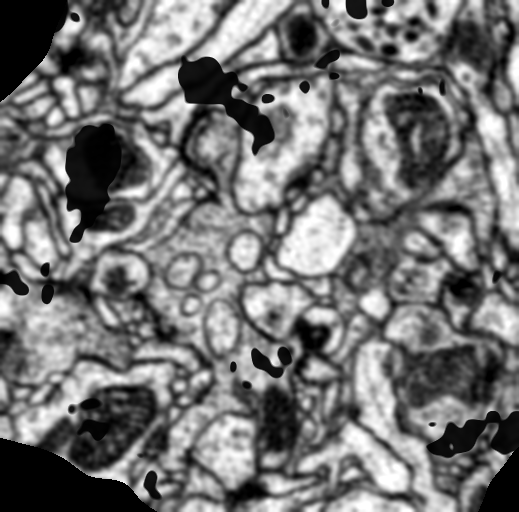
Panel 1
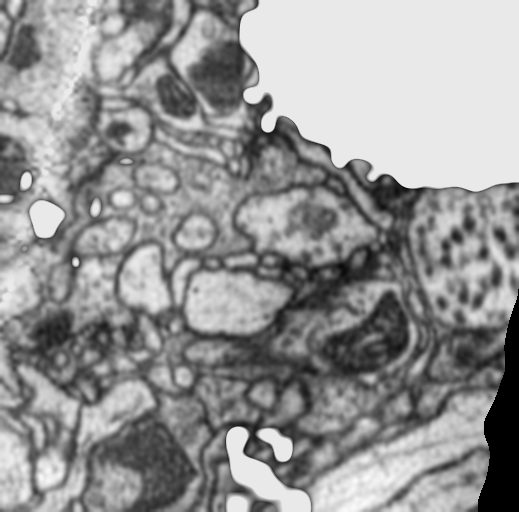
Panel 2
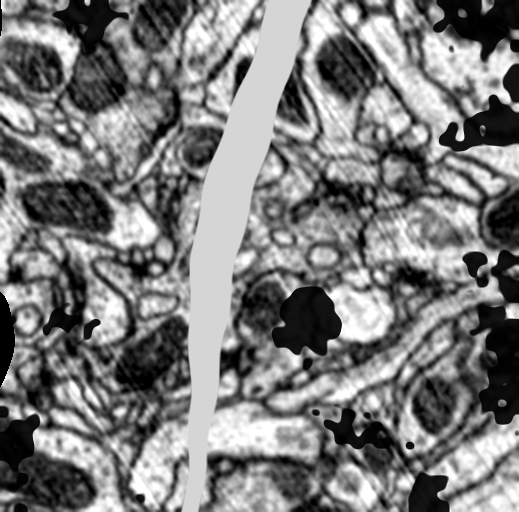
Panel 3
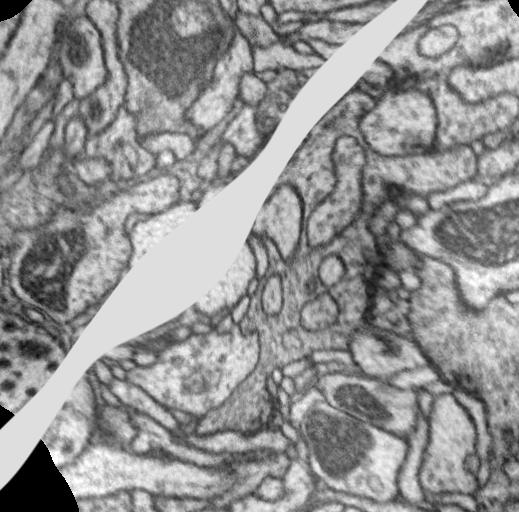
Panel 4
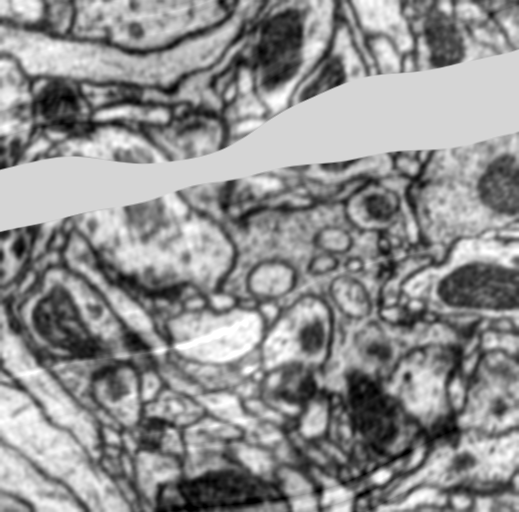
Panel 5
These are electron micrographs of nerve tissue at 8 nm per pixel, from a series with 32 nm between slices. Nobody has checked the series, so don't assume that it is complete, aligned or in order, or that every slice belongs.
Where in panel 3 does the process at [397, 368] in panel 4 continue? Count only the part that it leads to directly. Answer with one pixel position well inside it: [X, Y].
[206, 155]

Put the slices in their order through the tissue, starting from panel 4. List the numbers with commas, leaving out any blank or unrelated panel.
4, 2, 1, 5, 3

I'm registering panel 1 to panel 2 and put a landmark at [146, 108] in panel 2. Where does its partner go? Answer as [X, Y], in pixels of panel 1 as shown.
[107, 248]

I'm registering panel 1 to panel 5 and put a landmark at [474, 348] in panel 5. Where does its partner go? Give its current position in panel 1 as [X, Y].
[171, 469]

